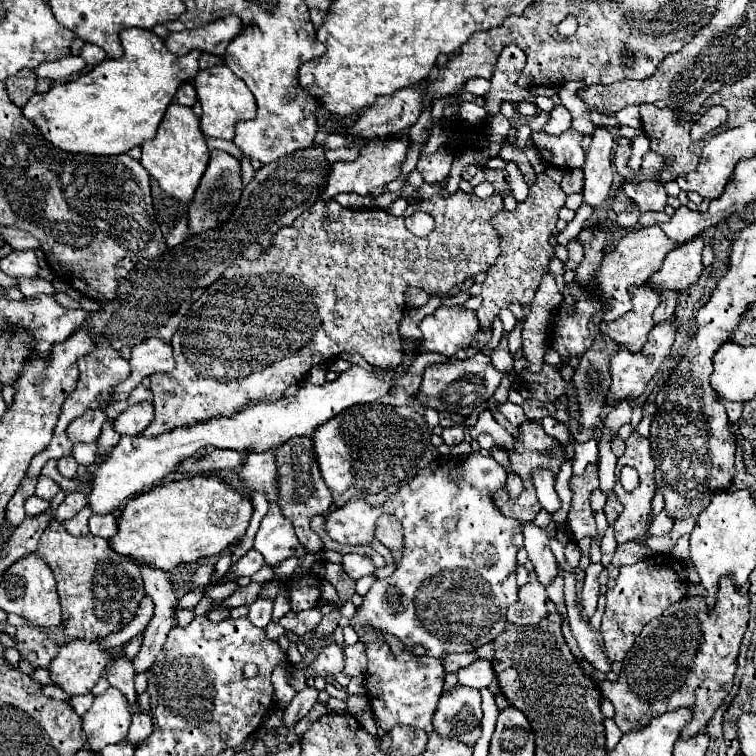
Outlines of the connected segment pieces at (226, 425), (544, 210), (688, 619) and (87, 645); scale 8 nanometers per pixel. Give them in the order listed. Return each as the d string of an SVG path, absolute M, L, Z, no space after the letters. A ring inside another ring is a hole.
M352 364L348 370L340 372L334 382L324 382L322 386L302 382L294 396L290 398L284 396L278 402L250 404L230 418L212 418L210 422L200 422L194 426L186 426L182 430L172 430L158 438L122 436L118 446L106 458L106 462L102 462L96 468L88 504L92 506L94 514L112 514L132 496L156 486L170 472L174 472L174 466L178 462L194 456L200 448L208 444L212 444L214 448L230 448L238 452L246 452L246 450L264 452L270 448L278 448L282 442L290 438L304 436L304 434L310 436L316 430L316 426L320 426L322 422L328 422L332 416L340 414L342 410L354 404L376 402L378 398L388 394L388 390L394 384L394 378L390 376L390 372L396 368L398 366L386 368L386 370L378 368L378 372L386 372L384 376L380 376L378 372L368 372Z
M538 174L536 184L530 186L530 196L522 204L518 204L516 210L502 210L496 214L498 222L494 224L494 228L500 236L500 256L486 272L488 276L482 284L482 304L476 310L482 330L488 330L500 308L510 306L512 300L520 300L522 304L530 304L534 300L540 278L548 272L548 264L554 258L554 248L550 246L548 238L556 228L558 210L564 206L564 202L566 194L562 192L562 188L546 174Z
M724 576L712 608L706 606L704 596L688 596L668 606L662 616L650 620L628 650L620 678L616 682L602 682L600 686L602 694L616 708L614 722L618 728L624 734L636 732L654 716L680 706L692 706L694 716L680 738L698 734L732 688L740 642L748 626L748 610L750 598L746 600L738 592L732 576Z
M72 640L62 646L58 656L50 662L48 672L56 686L66 694L88 694L98 678L104 674L112 654L98 646L98 640Z

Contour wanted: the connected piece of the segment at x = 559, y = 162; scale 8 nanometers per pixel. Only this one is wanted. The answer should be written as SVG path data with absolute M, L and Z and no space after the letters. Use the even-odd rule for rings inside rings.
M574 128L566 130L560 136L550 136L542 132L532 132L534 148L540 158L556 168L578 168L584 164L584 150L580 146L582 134Z

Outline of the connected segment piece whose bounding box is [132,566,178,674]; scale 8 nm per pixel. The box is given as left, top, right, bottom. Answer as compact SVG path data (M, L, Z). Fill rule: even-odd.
M140 566L140 570L146 594L154 600L154 616L144 630L142 648L132 660L136 674L146 672L152 666L158 652L162 650L168 632L174 626L174 608L178 606L178 594L172 588L166 572L154 570L150 566Z

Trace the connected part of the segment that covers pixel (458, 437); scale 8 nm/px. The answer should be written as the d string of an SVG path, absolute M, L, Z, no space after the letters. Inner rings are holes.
M454 426L454 428L444 428L442 440L444 440L446 446L456 446L456 444L460 444L460 442L464 440L464 430L458 428L458 426Z

